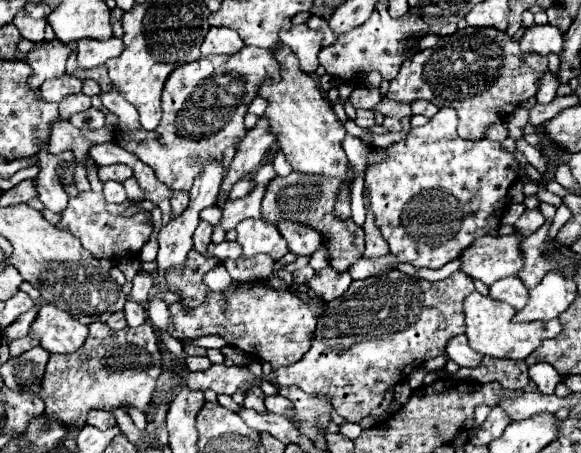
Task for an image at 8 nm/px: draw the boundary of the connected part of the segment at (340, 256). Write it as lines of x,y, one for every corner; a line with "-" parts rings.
292,172
286,178
276,176
268,186
262,200
262,220
268,224
278,224
280,220
292,220
312,226
322,232
324,246
330,250
330,266
343,273
348,271
352,260
364,254
364,232
352,220
336,220
332,216
332,204
336,202
336,180
320,180
320,176
306,176

